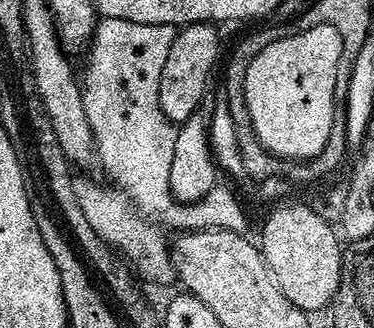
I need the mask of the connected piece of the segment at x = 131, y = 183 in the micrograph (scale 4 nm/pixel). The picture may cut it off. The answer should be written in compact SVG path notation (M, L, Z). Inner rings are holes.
M101 18L96 24L92 41L86 48L88 68L84 75L82 71L84 108L96 142L94 155L98 163L104 166L105 173L120 186L120 191L111 191L108 187L99 187L98 184L84 179L74 187L76 204L86 217L90 229L94 229L98 237L105 239L109 247L119 252L131 264L139 278L141 275L152 283L168 283L174 279L168 231L187 233L209 229L239 232L245 230L244 211L240 208L235 193L227 191L223 185L212 187L210 193L206 193L206 197L202 197L197 203L181 205L172 196L170 161L174 161L176 127L166 117L166 113L162 113L162 105L158 101L158 85L162 81L162 65L166 65L166 53L170 53L170 45L176 32L177 28L170 23L142 25L138 21Z

